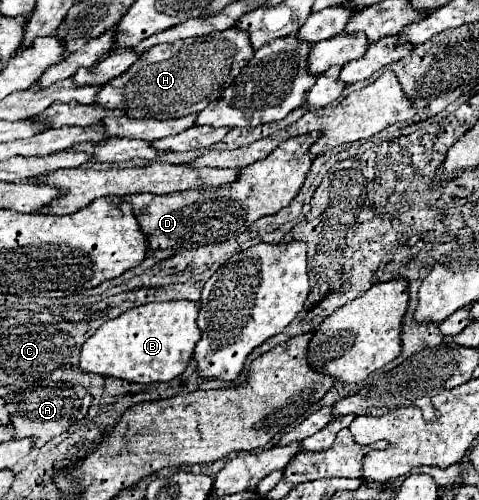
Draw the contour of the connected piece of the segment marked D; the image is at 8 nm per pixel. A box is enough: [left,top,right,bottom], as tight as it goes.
[124,132,320,252]

